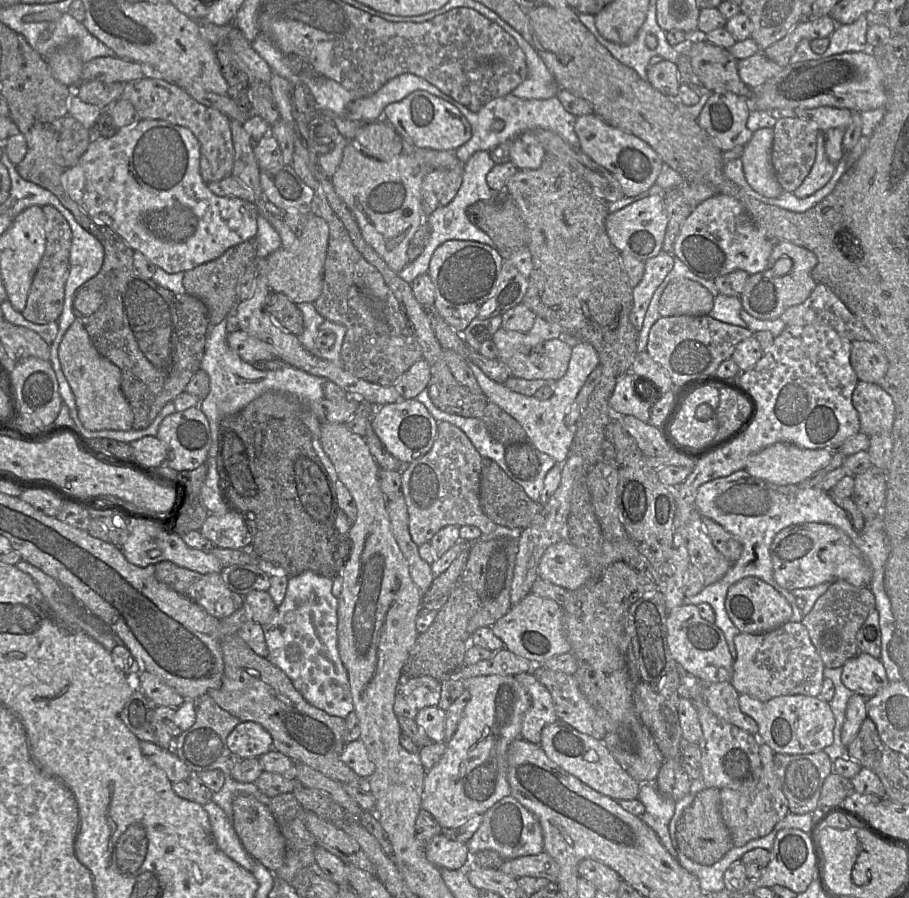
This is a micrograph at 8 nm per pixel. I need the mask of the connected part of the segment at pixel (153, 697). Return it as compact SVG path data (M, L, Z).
M148 671L140 672L136 681L137 689L140 689L156 706L167 706L177 710L186 701L183 696Z

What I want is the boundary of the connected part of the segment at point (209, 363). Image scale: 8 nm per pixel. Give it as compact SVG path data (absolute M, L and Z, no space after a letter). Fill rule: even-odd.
M226 317L215 325L206 337L200 369L209 377L209 392L200 400L199 408L207 417L211 433L211 445L208 457L216 457L218 451L218 430L220 422L240 411L251 401L269 391L284 392L297 397L304 405L307 419L312 412L310 403L319 401L324 396L323 387L327 379L307 373L291 365L284 364L275 370L258 370L251 363L245 362L227 344Z

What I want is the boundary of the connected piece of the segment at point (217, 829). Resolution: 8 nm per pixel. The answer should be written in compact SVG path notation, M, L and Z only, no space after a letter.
M212 800L203 808L208 813L218 847L240 866L252 872L256 860L247 853L225 812Z

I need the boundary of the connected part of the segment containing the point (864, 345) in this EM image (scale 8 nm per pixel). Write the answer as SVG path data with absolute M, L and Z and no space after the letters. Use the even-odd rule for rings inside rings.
M852 341L850 363L860 381L874 384L880 384L888 369L885 352L874 341Z

